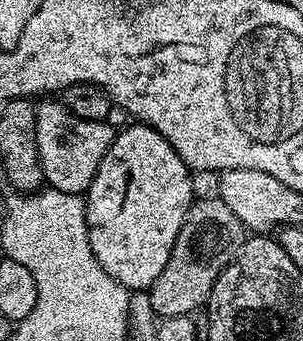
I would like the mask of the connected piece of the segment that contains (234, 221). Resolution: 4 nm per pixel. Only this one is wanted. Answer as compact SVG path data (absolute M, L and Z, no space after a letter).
M219 198L193 199L182 222L182 230L178 230L178 238L174 238L174 246L162 274L158 274L146 292L148 304L157 312L157 317L192 316L207 305L220 271L227 266L241 243L240 232L242 225L238 214L234 214L226 202Z

